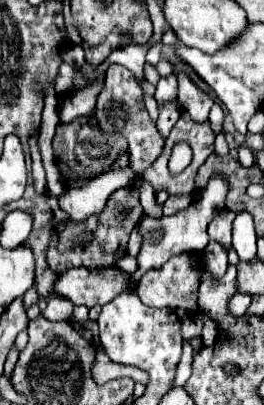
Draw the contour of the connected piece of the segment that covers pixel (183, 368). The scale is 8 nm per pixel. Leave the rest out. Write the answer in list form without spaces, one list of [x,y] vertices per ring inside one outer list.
[[[183,340],[182,348],[181,359],[176,369],[174,387],[184,387],[185,383],[192,374],[194,351],[189,343],[189,340]]]

